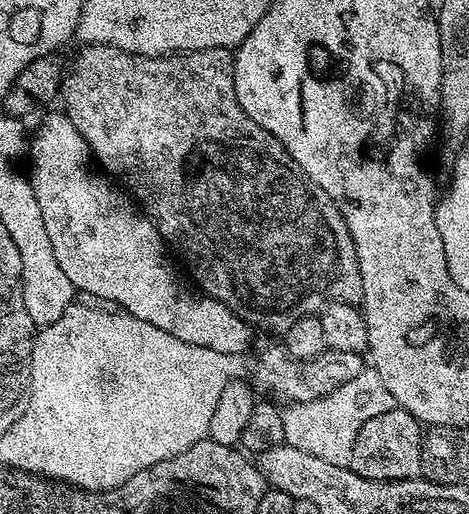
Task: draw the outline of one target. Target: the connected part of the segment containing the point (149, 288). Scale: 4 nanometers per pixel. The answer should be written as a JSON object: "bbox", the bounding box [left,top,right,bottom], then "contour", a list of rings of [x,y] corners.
{"bbox":[27,114,255,357],"contour":[[[65,114],[47,116],[38,125],[37,132],[34,135],[32,132],[27,147],[27,174],[33,185],[35,201],[39,201],[39,213],[43,217],[43,226],[47,228],[51,249],[55,249],[55,261],[59,261],[59,269],[67,273],[67,281],[71,281],[80,294],[82,291],[85,295],[94,295],[102,299],[97,300],[102,304],[112,305],[126,315],[139,317],[139,321],[147,321],[163,329],[163,333],[171,333],[171,337],[187,341],[187,345],[201,345],[203,349],[215,349],[215,353],[238,357],[246,354],[244,351],[255,336],[254,328],[227,309],[227,305],[198,293],[192,286],[189,288],[181,284],[173,268],[174,260],[167,254],[161,234],[149,216],[138,210],[134,200],[94,166],[83,137]]]}

